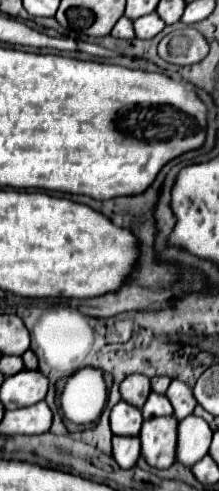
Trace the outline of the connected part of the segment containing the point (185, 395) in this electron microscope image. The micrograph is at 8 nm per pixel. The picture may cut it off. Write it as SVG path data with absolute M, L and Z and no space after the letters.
M171 381L171 385L169 385L165 395L167 395L167 399L173 405L173 411L175 411L173 415L175 415L177 421L181 421L183 417L191 415L193 407L197 405L197 401L193 397L193 391L185 383L181 383L181 381Z

